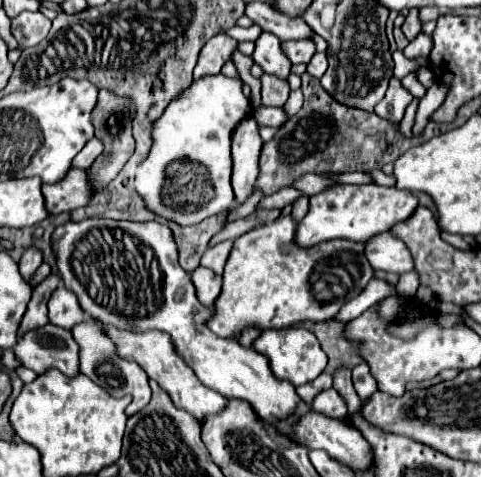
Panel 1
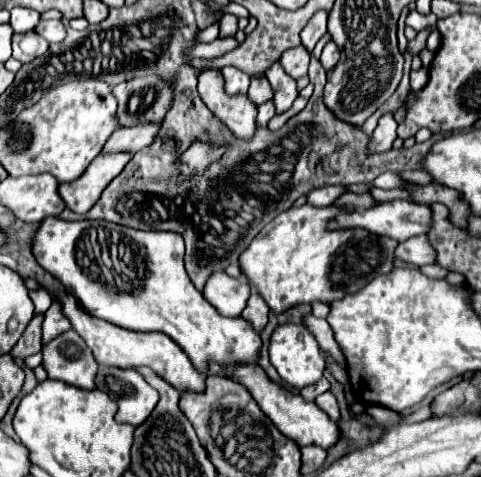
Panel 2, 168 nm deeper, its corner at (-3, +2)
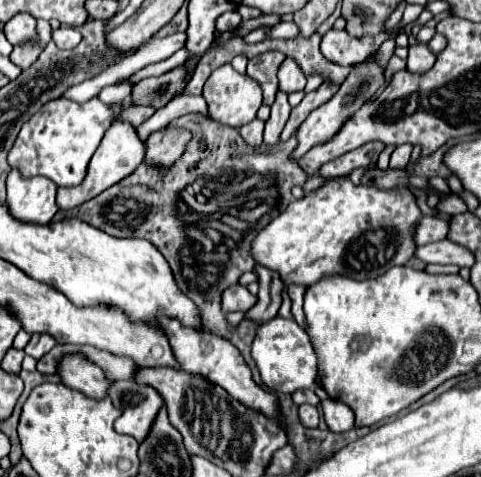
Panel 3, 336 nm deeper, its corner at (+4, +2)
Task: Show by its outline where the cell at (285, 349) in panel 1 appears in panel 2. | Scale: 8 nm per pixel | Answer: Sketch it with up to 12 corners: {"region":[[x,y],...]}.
{"region":[[284,323],[270,337],[270,363],[302,389],[326,367],[304,325]]}

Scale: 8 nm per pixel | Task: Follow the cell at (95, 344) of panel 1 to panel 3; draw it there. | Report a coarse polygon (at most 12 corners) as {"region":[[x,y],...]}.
{"region":[[113,381],[109,399],[123,409],[115,429],[137,441],[163,407],[157,391]]}

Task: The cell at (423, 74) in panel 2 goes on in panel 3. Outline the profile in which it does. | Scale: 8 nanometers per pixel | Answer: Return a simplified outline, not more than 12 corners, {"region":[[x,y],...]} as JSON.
{"region":[[427,43],[409,45],[407,69],[425,73],[433,67],[435,55]]}

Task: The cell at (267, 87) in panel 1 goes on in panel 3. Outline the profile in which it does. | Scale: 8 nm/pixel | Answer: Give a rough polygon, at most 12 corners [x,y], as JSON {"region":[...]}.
{"region":[[253,119],[239,129],[249,147],[263,143],[263,121]]}

